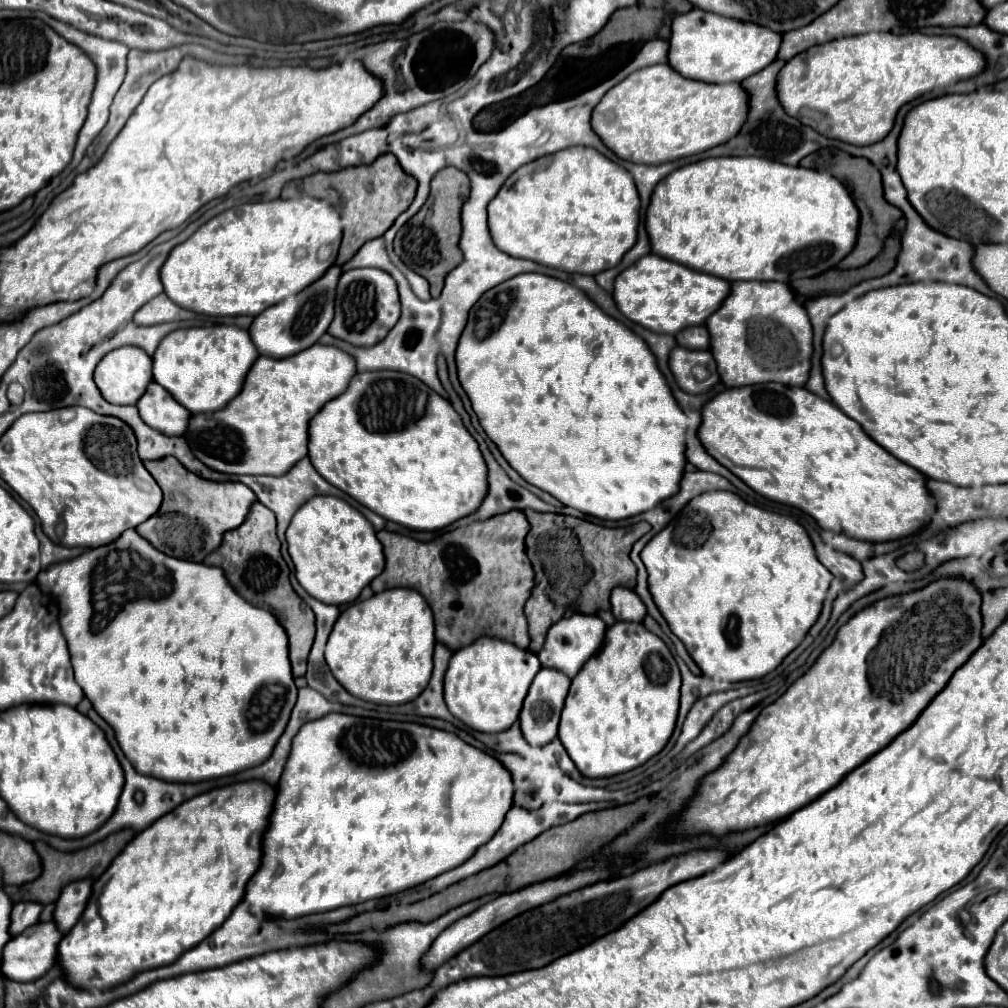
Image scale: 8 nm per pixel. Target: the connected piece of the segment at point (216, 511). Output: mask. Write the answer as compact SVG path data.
M175 456L145 462L145 468L163 490L163 504L155 516L139 524L135 530L157 550L173 558L203 562L203 558L215 550L215 532L223 536L227 530L239 528L249 512L249 506L257 500L255 494L241 482L203 480L201 476L183 470L185 466Z

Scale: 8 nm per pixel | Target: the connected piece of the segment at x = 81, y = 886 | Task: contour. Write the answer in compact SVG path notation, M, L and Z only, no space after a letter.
M77 880L63 888L61 896L55 902L53 912L53 922L57 924L61 934L67 934L75 926L81 912L85 910L89 896L91 896L91 880Z

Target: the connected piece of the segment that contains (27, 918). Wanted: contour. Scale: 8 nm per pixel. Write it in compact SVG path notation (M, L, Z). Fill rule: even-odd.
M19 902L19 904L15 904L13 910L11 910L9 934L19 936L19 932L23 932L25 928L37 924L41 910L43 910L43 906L37 904L37 902Z

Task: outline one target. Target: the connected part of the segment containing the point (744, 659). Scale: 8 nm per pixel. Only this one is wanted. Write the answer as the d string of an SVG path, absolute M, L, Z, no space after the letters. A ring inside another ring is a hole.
M705 492L705 494L699 494L697 498L693 498L679 512L679 524L677 524L677 516L675 516L667 524L667 528L663 528L657 536L653 536L649 540L649 544L641 552L641 560L649 572L651 596L655 598L655 604L659 606L659 612L667 620L671 632L685 644L689 656L695 660L695 664L701 668L703 674L707 674L709 678L725 680L725 682L755 680L755 678L763 678L765 674L773 672L785 660L785 656L789 656L805 640L807 632L817 622L823 602L827 598L829 584L833 580L833 574L817 560L813 544L811 544L805 528L797 520L793 520L791 516L783 516L783 514L769 512L769 510L757 508L753 504L747 504L743 498L739 498L733 492Z

